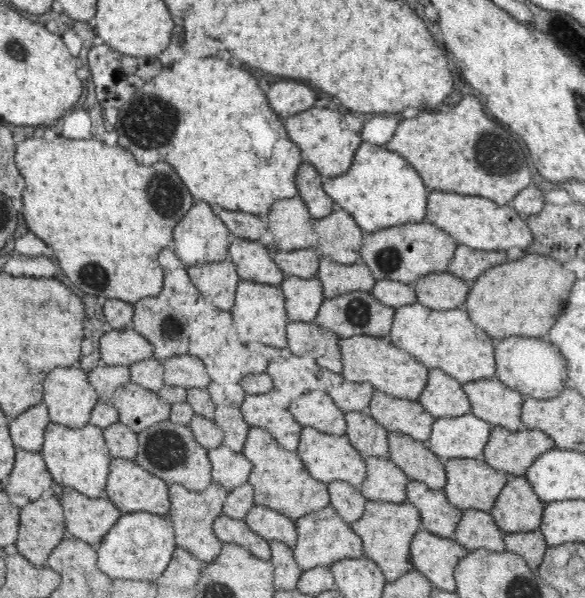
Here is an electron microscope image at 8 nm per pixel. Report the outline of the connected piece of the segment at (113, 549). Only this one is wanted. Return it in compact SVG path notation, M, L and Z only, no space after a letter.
M145 511L122 514L96 547L97 566L112 579L156 582L169 566L176 548L171 518Z

